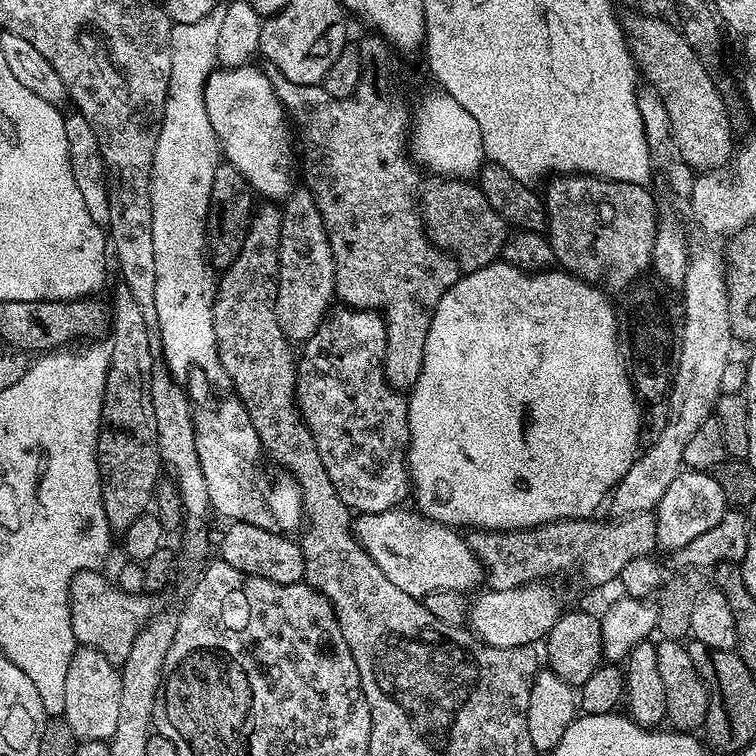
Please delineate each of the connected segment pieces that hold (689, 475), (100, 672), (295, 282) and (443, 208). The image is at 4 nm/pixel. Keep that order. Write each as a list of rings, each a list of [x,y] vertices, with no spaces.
[[[681,470],[674,482],[666,486],[666,494],[662,494],[654,509],[657,545],[661,549],[668,548],[669,553],[676,552],[682,546],[694,542],[694,538],[706,534],[706,530],[714,530],[729,508],[728,498],[712,472]]]
[[[77,647],[66,670],[66,706],[63,719],[76,735],[77,741],[111,741],[118,730],[118,702],[120,701],[120,673],[96,648]]]
[[[300,186],[283,201],[280,214],[280,273],[276,283],[276,321],[282,326],[282,334],[289,342],[309,340],[320,329],[336,291],[336,275],[334,274],[334,258],[330,250],[330,238],[326,234],[326,226],[322,222],[322,214],[318,214],[318,206],[308,193],[307,187]]]
[[[429,175],[420,186],[418,211],[428,238],[452,255],[464,272],[482,270],[497,263],[510,235],[509,225],[490,206],[480,187],[468,180]]]

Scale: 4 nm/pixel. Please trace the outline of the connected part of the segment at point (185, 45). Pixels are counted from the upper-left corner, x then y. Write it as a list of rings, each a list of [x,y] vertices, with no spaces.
[[[213,14],[198,22],[186,22],[185,24],[172,25],[172,37],[170,38],[170,82],[168,83],[168,97],[164,107],[164,121],[168,124],[168,132],[172,132],[172,144],[156,144],[160,156],[154,156],[152,163],[152,217],[154,218],[154,270],[156,281],[154,282],[154,310],[156,311],[156,328],[160,337],[159,351],[164,352],[163,363],[169,373],[176,378],[187,377],[188,373],[199,369],[210,378],[221,375],[220,359],[216,353],[216,339],[214,338],[214,298],[218,283],[217,273],[214,271],[208,259],[208,239],[206,238],[206,222],[208,221],[208,208],[210,206],[210,194],[214,182],[214,170],[222,162],[222,149],[218,138],[214,134],[214,126],[210,126],[210,116],[206,114],[206,102],[204,101],[204,84],[208,81],[209,74],[217,67],[216,55],[218,54],[218,26],[219,15]]]

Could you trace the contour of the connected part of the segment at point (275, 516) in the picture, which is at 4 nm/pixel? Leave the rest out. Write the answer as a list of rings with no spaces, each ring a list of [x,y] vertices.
[[[229,396],[229,400],[219,404],[218,410],[197,409],[193,415],[195,449],[205,475],[209,505],[232,522],[244,521],[271,533],[297,533],[304,522],[300,487],[285,472],[274,476],[260,461],[264,451],[249,412],[238,396]]]

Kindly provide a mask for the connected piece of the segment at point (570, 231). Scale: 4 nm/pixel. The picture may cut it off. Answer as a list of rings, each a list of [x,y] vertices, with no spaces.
[[[560,174],[555,178],[549,179],[547,184],[548,189],[542,192],[545,214],[547,216],[546,235],[552,247],[552,253],[556,255],[556,264],[563,271],[572,273],[579,280],[585,280],[588,284],[604,285],[609,289],[620,288],[619,290],[631,288],[633,284],[637,283],[643,277],[640,275],[644,271],[649,271],[652,263],[652,247],[655,244],[658,217],[656,218],[656,200],[647,192],[649,189],[645,185],[618,182],[617,180],[602,180],[599,176],[585,176],[583,174]]]

